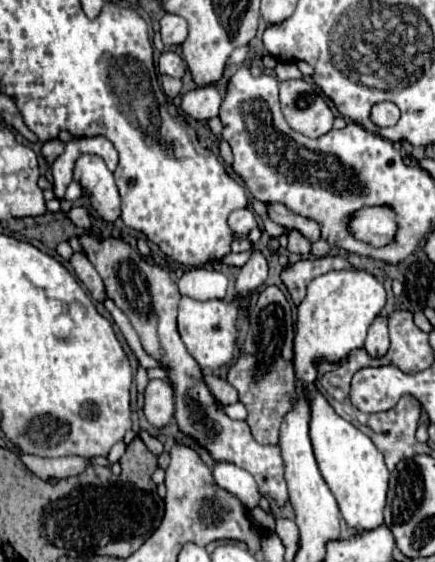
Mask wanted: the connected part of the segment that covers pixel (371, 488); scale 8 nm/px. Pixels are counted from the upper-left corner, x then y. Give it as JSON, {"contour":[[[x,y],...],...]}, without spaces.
{"contour":[[[304,386],[304,396],[310,402],[310,440],[314,446],[314,456],[320,474],[330,486],[346,524],[356,530],[378,528],[384,522],[382,510],[386,506],[390,478],[382,452],[364,432],[360,432],[348,420],[340,418],[316,388]]]}

